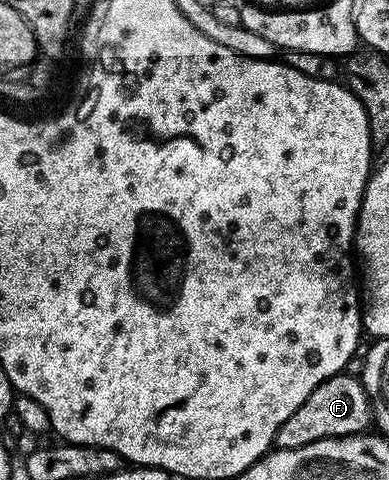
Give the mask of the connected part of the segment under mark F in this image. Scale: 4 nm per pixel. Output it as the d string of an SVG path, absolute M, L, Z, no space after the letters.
M347 371L338 373L317 386L309 399L305 399L305 403L301 403L301 407L297 407L297 411L293 411L285 423L281 423L275 436L274 448L305 447L305 443L317 443L317 439L368 432L373 425L371 404L362 380L358 376L350 377L349 374Z

